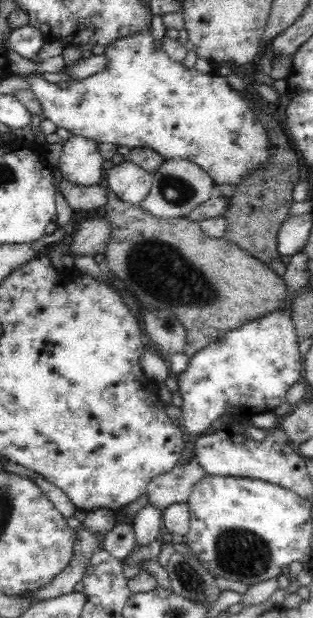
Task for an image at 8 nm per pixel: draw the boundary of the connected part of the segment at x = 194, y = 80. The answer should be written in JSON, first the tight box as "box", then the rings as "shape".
{"box":[25,28,269,186],"shape":[[[153,28],[143,34],[125,38],[113,46],[107,46],[105,68],[91,78],[69,82],[69,88],[61,90],[57,84],[51,84],[41,78],[41,74],[25,76],[25,82],[31,86],[31,94],[41,102],[43,114],[55,122],[57,128],[65,128],[71,136],[83,136],[85,140],[93,140],[97,144],[115,144],[135,148],[149,148],[159,158],[165,160],[189,160],[197,164],[209,178],[213,178],[215,186],[221,184],[239,184],[251,172],[263,170],[269,154],[269,136],[261,118],[255,118],[251,110],[251,102],[243,98],[237,90],[233,90],[231,82],[217,72],[201,74],[197,68],[187,68],[183,62],[171,60],[163,48],[159,48],[153,40]]]}

